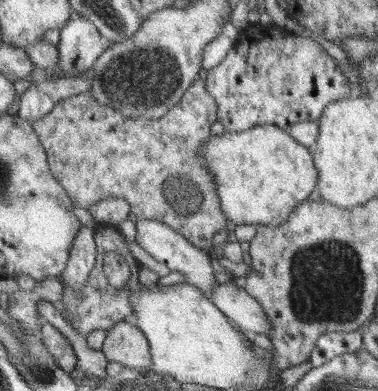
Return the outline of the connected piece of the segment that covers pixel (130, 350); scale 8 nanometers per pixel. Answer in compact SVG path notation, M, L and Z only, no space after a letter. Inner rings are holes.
M126 321L117 322L107 330L102 352L108 361L121 362L130 368L153 366L150 346L144 333Z

